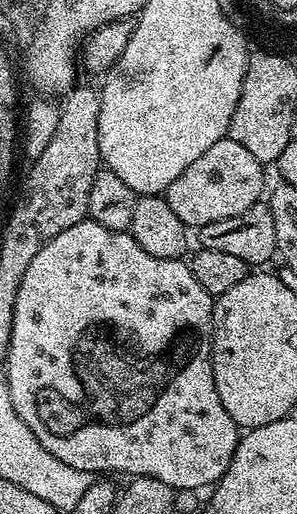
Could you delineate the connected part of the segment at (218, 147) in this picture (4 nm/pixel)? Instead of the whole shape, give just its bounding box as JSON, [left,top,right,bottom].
[165,138,265,230]

